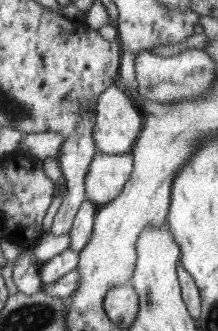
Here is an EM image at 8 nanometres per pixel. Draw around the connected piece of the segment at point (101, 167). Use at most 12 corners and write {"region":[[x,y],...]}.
{"region":[[96,152],[84,176],[95,205],[115,201],[135,169],[132,153]]}

